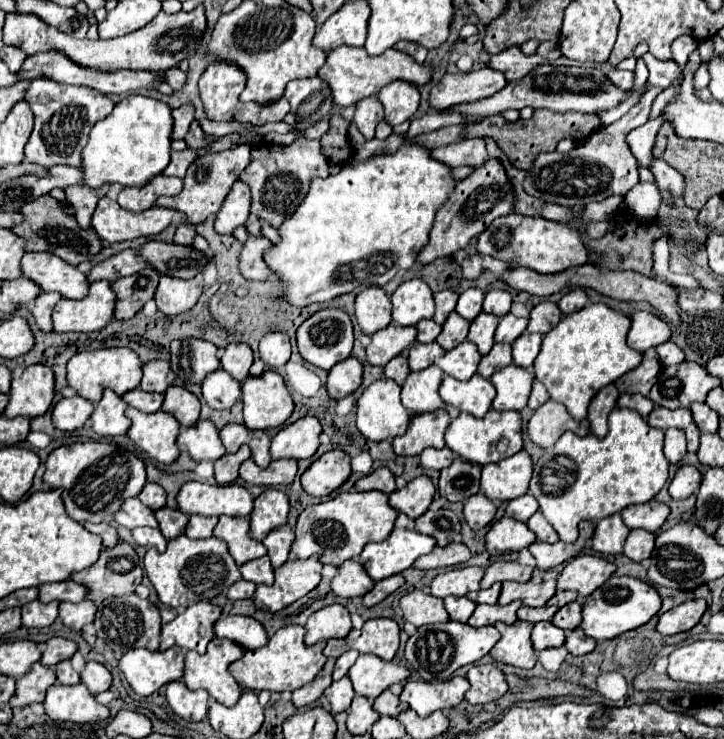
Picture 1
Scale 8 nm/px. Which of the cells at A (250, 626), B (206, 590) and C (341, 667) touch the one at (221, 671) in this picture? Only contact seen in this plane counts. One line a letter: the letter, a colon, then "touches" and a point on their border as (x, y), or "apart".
A: touches (231, 640)
B: apart
C: apart

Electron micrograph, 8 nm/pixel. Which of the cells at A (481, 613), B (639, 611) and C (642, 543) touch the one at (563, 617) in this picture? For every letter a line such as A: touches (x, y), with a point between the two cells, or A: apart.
A: apart
B: touches (582, 614)
C: apart

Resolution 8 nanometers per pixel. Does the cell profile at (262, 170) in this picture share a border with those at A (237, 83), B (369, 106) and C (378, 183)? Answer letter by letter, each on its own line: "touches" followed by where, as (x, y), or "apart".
A: apart
B: apart
C: touches (304, 198)

